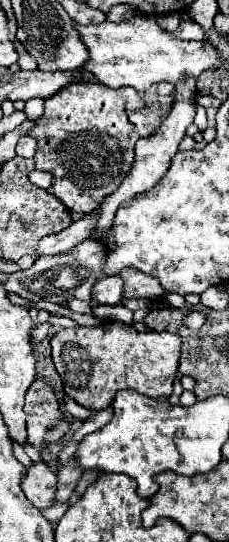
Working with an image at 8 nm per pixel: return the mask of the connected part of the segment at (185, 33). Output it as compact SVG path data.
M180 20L180 26L172 32L172 36L180 40L204 40L204 30L192 20Z

